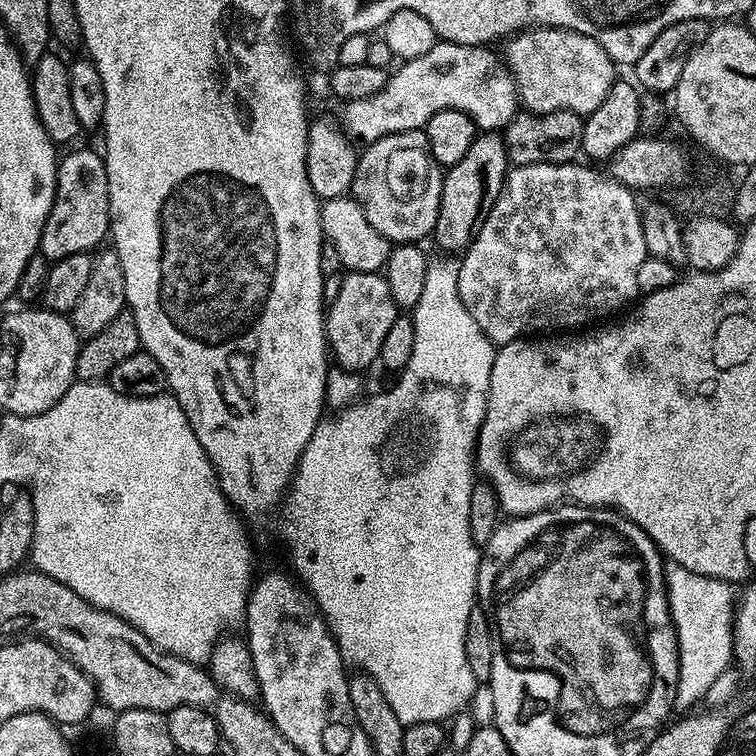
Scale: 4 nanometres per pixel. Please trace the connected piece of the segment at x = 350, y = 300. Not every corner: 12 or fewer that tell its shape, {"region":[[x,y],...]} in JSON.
{"region":[[348,272],[327,305],[331,359],[379,361],[397,315],[380,272]]}

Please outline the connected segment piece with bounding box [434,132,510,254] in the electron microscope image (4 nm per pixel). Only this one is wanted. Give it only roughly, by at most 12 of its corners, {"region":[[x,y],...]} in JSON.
{"region":[[477,135],[443,173],[434,241],[463,253],[510,171],[503,135]]}

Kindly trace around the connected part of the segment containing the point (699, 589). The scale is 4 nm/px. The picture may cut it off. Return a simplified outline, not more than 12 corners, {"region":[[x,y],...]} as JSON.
{"region":[[665,571],[680,651],[675,707],[692,710],[733,663],[738,592]]}

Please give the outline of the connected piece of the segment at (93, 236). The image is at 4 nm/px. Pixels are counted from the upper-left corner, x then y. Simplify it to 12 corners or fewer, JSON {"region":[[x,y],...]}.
{"region":[[63,153],[39,255],[91,253],[109,232],[103,155]]}

